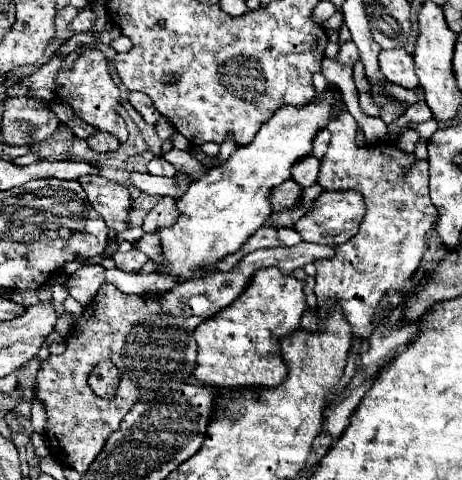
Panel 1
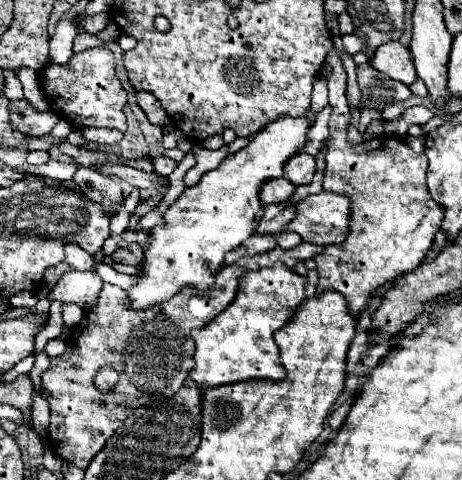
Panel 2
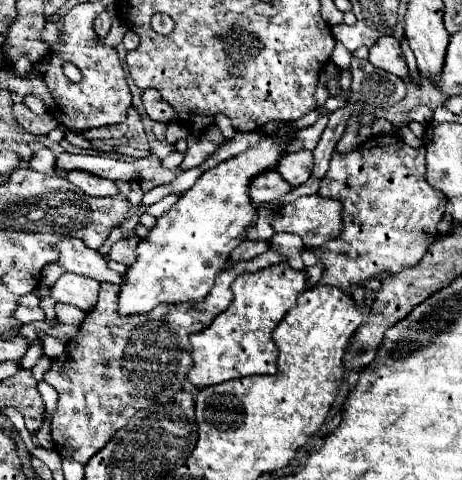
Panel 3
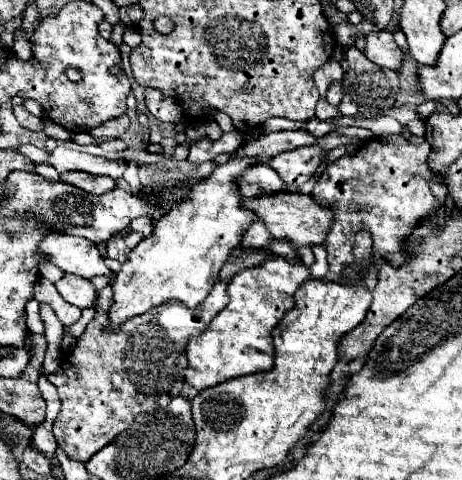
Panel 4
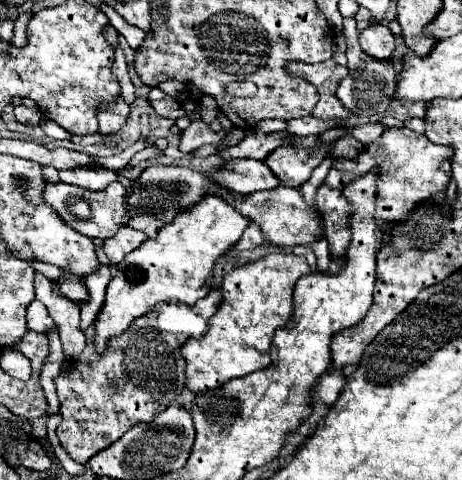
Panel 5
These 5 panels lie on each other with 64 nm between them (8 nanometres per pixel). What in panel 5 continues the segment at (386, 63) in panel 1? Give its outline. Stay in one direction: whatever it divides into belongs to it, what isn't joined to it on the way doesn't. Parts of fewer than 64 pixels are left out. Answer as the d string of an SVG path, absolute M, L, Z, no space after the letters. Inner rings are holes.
M382 24L366 28L360 34L360 46L368 56L372 56L376 60L384 60L384 62L392 60L392 54L394 54L394 48L396 48L390 28L382 26Z

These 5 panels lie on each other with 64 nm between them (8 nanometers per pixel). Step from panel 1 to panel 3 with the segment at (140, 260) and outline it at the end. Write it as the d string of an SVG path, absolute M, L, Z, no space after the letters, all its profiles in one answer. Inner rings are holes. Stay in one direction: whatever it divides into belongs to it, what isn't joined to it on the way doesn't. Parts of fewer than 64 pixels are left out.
M134 236L134 238L122 238L122 240L118 240L118 242L112 246L108 258L130 266L130 264L136 260L136 246L138 246L138 242L140 242L140 240L138 240L136 236Z

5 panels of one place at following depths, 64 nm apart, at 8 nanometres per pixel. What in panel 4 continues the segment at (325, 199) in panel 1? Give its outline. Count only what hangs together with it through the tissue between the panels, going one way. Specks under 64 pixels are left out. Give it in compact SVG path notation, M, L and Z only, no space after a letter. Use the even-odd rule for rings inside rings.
M282 192L282 194L274 194L274 196L258 196L258 198L244 200L244 202L254 214L258 214L264 220L266 228L270 230L270 234L274 238L290 240L296 246L322 244L328 236L328 228L332 228L332 210L316 204L316 200L312 196Z

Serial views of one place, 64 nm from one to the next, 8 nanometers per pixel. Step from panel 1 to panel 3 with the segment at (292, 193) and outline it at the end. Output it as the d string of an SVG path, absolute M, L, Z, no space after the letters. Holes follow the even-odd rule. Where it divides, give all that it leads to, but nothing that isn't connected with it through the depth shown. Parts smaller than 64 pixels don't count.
M264 172L264 174L256 176L250 182L250 186L252 186L250 194L252 194L256 206L278 200L280 196L284 196L286 192L292 190L292 186L288 182L284 182L278 172Z

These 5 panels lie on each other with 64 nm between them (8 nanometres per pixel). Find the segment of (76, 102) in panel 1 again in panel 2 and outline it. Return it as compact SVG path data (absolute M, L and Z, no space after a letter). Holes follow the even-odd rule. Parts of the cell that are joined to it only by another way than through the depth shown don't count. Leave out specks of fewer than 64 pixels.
M88 48L88 50L72 56L70 64L64 64L64 66L52 64L52 66L44 68L44 72L42 72L42 92L48 98L50 106L58 114L64 114L66 122L72 124L74 128L116 128L120 132L126 132L126 116L122 112L122 108L126 106L126 92L120 86L120 80L116 78L114 56L106 48Z

